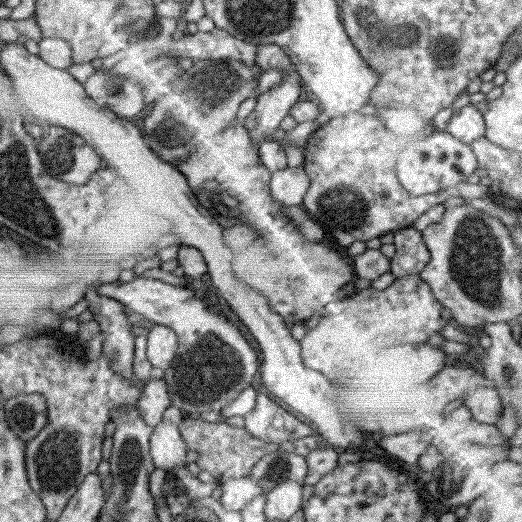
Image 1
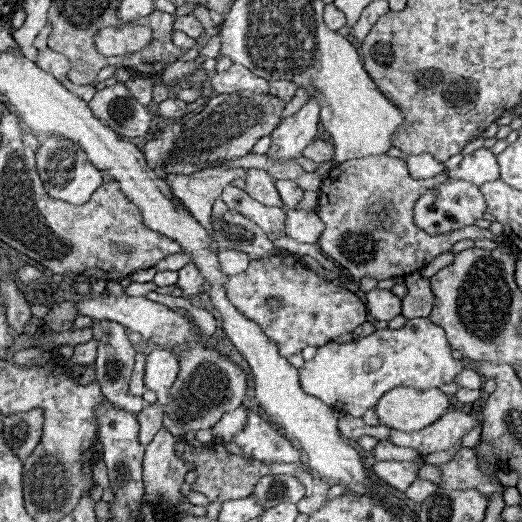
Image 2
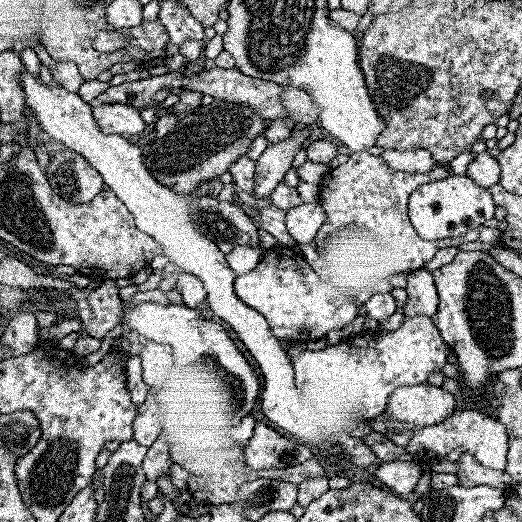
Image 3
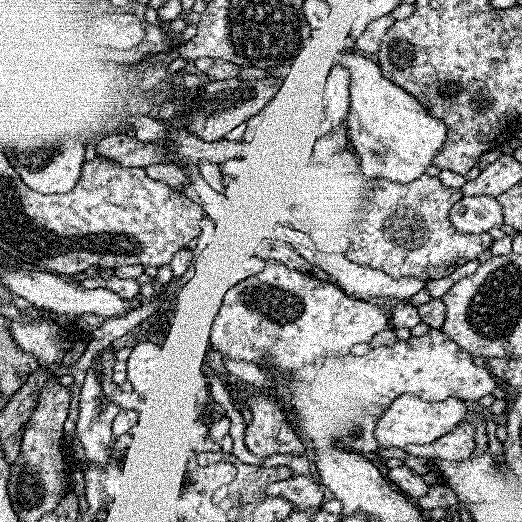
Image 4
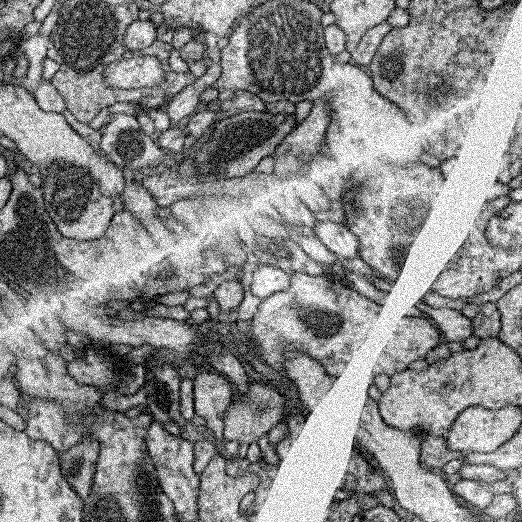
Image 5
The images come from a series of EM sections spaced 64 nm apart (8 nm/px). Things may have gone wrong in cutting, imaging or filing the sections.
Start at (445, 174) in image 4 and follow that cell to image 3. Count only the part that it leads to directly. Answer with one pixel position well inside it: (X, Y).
(420, 161)

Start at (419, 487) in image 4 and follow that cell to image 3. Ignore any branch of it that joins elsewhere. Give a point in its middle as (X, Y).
(401, 476)

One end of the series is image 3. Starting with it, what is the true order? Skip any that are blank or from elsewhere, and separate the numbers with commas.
3, 1, 2, 5, 4

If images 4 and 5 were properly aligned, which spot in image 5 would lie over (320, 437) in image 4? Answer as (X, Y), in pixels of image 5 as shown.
(396, 463)

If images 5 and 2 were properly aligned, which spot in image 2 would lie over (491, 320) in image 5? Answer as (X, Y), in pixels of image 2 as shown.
(421, 301)

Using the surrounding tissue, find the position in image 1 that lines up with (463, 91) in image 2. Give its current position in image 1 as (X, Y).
(446, 47)

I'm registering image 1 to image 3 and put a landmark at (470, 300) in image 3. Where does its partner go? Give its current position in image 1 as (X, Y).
(459, 256)

